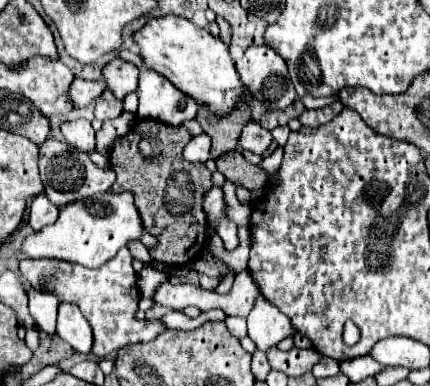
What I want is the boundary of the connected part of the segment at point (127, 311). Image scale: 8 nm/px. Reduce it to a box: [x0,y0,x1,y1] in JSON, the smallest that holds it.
[19,247,165,357]

